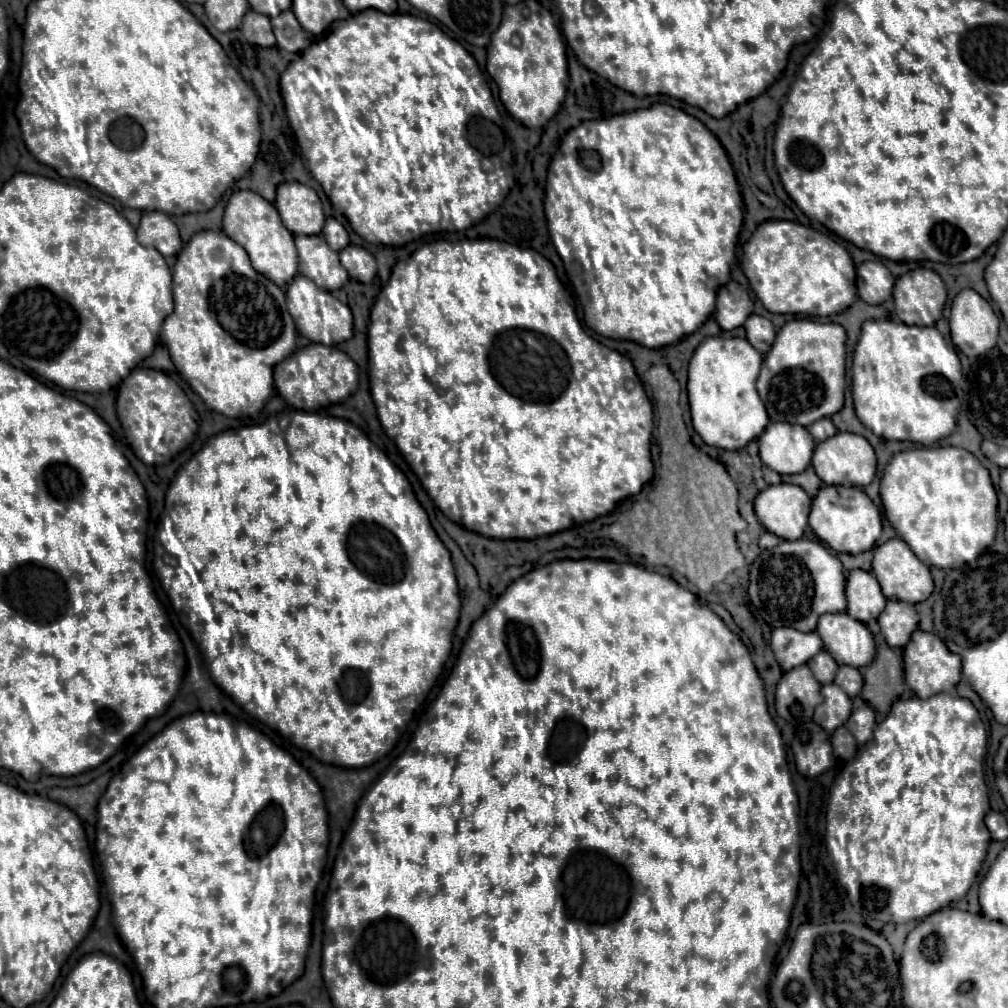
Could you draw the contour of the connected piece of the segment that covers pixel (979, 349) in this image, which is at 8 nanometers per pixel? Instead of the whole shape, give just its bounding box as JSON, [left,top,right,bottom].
[949,288,999,358]

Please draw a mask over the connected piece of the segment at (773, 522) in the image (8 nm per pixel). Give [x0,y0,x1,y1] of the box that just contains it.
[755,484,811,540]

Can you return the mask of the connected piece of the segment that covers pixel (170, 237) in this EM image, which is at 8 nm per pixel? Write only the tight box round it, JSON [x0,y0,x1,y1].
[137,212,183,256]

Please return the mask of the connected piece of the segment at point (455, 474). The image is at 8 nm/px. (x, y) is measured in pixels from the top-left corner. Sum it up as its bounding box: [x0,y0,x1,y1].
[369,238,653,538]

